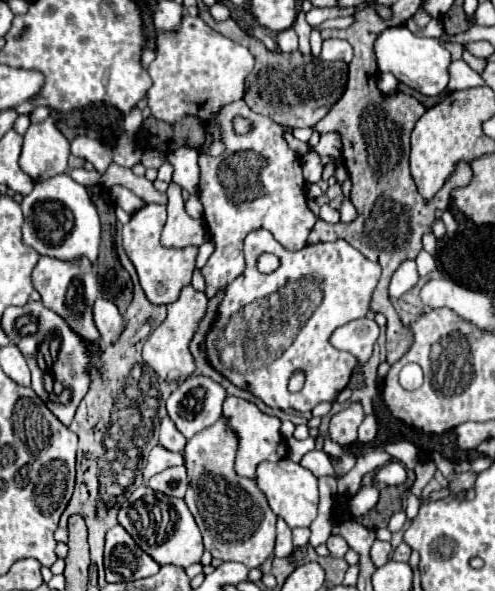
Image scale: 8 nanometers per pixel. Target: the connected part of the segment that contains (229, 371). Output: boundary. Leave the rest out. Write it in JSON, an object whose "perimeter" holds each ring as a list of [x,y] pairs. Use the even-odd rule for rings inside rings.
{"perimeter":[[[256,230],[246,236],[244,256],[246,268],[226,288],[218,320],[206,338],[208,360],[232,384],[250,390],[270,408],[280,408],[286,412],[308,412],[320,402],[336,402],[338,394],[348,386],[356,360],[352,360],[348,352],[332,348],[328,344],[328,336],[340,324],[348,324],[360,316],[366,316],[372,292],[376,290],[380,278],[380,264],[368,260],[346,240],[308,244],[298,252],[290,252],[284,250],[274,240],[274,236],[264,230]],[[262,252],[272,252],[280,258],[276,272],[258,272],[256,260]],[[304,276],[322,282],[322,302],[316,306],[306,324],[294,322],[294,328],[272,328],[270,312],[262,312],[262,308],[258,308],[258,300],[268,298],[288,282],[296,282]],[[294,370],[306,372],[306,384],[300,392],[292,394],[288,392],[288,378]]]}

